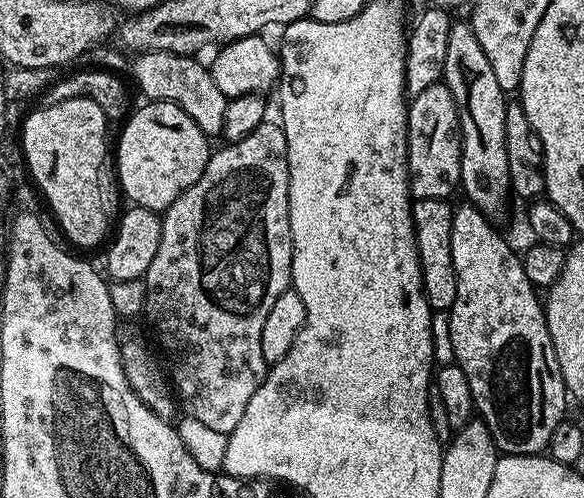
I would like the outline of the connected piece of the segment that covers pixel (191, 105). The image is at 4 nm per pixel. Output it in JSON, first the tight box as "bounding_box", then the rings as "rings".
{"bounding_box":[132,52,228,139],"rings":[[[173,52],[141,53],[133,58],[132,73],[139,89],[147,100],[168,101],[188,114],[204,131],[207,139],[217,138],[224,127],[226,103],[228,98],[216,87],[209,68],[191,55],[174,54]]]}

